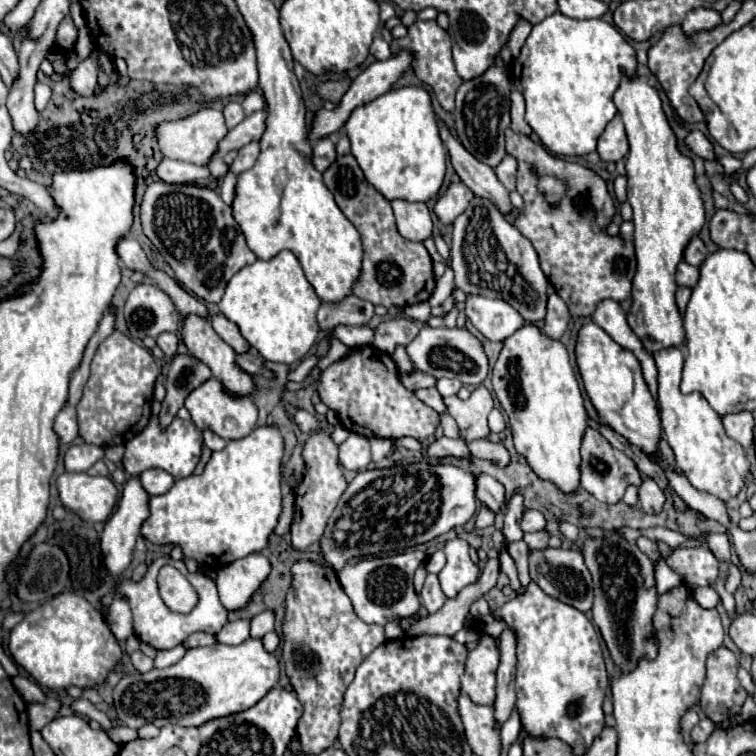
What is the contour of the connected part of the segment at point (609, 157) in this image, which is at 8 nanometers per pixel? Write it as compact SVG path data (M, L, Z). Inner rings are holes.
M616 115L598 139L598 155L602 161L620 161L628 153L628 139L620 115Z

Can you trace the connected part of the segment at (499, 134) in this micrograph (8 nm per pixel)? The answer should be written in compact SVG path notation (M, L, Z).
M494 63L486 73L464 81L456 93L454 109L454 129L458 141L472 153L478 161L488 167L498 167L504 159L504 131L510 125L510 81L502 63Z

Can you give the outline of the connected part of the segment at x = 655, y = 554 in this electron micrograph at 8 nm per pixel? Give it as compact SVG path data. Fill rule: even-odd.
M638 537L638 547L642 553L646 553L652 561L660 559L660 551L658 551L658 545L654 541L650 541L648 537Z

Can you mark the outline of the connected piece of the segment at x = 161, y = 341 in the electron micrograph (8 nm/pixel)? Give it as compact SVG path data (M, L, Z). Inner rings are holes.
M162 333L158 339L156 339L158 347L164 351L166 357L174 357L176 355L176 347L178 347L178 337L174 333Z

